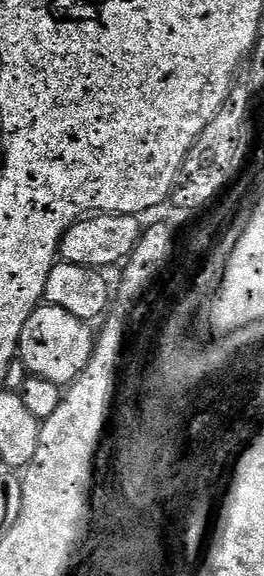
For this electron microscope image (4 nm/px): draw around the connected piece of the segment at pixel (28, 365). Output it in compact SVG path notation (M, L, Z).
M42 304L30 314L27 324L21 333L21 345L19 347L19 362L24 366L26 371L32 377L49 380L55 385L62 388L68 387L80 374L83 368L87 368L87 364L93 355L93 343L95 341L94 331L89 331L91 328L88 321L81 321L65 311L61 307Z

